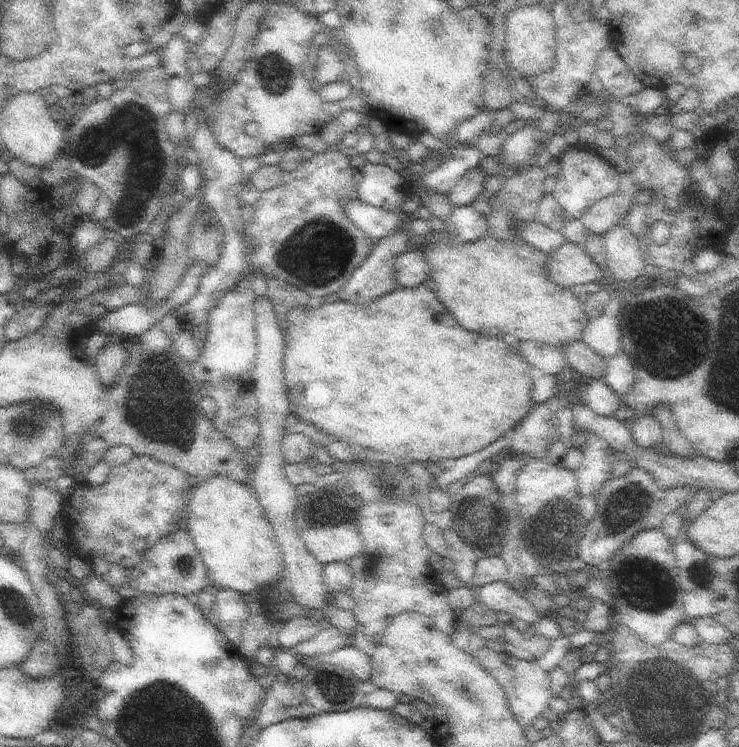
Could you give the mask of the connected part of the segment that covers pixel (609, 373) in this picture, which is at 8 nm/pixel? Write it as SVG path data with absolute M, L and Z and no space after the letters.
M617 352L615 358L611 358L607 364L603 380L621 400L625 400L625 394L635 382L635 368L631 358L625 352Z

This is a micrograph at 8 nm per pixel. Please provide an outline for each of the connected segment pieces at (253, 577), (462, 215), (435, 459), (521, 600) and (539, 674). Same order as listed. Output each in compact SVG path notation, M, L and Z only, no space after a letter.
M213 474L207 480L199 480L189 492L187 518L183 522L217 588L231 588L245 598L249 592L283 578L285 562L279 542L251 486L245 482L237 482L227 474Z
M463 206L451 210L445 220L445 230L451 236L459 236L463 242L475 242L483 234L489 234L491 226L487 226L487 216L479 214L473 206Z
M429 284L413 286L413 288L401 288L397 286L393 292L387 296L381 296L379 300L359 306L351 304L345 300L335 300L331 304L321 304L319 308L311 306L293 306L287 312L287 328L283 334L283 382L287 388L287 400L289 400L289 416L297 418L299 422L311 424L313 428L325 432L331 440L347 444L347 446L357 446L361 444L363 448L371 448L375 452L381 452L385 458L391 458L401 464L439 464L441 460L459 460L461 456L469 456L473 452L479 452L487 444L495 442L499 436L505 436L505 432L513 430L515 424L535 406L531 392L533 392L533 382L531 382L531 366L521 358L519 350L509 348L503 338L497 336L483 336L477 332L467 332L463 330L455 318L439 304L437 296L427 288Z
M505 580L501 582L493 582L483 586L481 590L477 590L479 600L491 610L491 612L505 612L511 620L521 620L527 624L535 624L541 616L531 608L531 604L527 602L525 594L513 592Z
M481 646L475 654L475 662L489 672L489 676L501 686L511 716L515 718L515 722L521 726L521 730L525 728L533 728L537 718L545 716L545 710L549 708L549 702L553 698L553 688L551 688L551 680L549 680L549 672L545 672L543 668L539 668L535 662L527 662L527 660L517 660L511 658L505 652L493 652L485 646Z

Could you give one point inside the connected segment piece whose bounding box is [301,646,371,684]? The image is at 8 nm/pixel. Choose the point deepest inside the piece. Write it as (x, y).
(349, 658)

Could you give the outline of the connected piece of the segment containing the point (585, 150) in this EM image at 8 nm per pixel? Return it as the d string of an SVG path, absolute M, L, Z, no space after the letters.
M577 146L571 150L565 150L561 156L561 170L555 176L557 184L553 190L553 200L561 206L561 210L569 216L569 220L579 220L583 216L583 212L599 198L615 194L619 190L619 172L613 168L613 164L609 164L607 160L603 160L595 146Z

